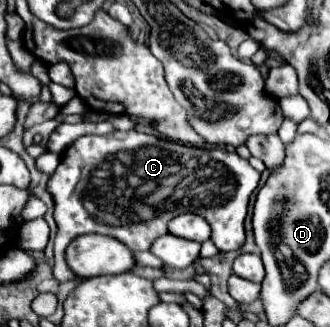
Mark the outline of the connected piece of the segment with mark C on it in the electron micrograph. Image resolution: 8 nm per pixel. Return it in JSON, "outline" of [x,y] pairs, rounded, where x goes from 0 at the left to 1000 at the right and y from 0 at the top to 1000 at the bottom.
{"outline":[[[348,401],[336,413],[318,413],[318,419],[300,419],[300,413],[252,413],[239,419],[215,450],[203,450],[191,468],[185,468],[185,498],[173,511],[173,523],[161,529],[161,541],[148,547],[142,560],[142,590],[161,602],[167,615],[167,670],[173,670],[173,749],[167,749],[167,810],[161,810],[161,841],[167,853],[185,865],[185,859],[209,859],[209,853],[227,853],[227,841],[215,835],[215,823],[203,817],[197,804],[197,755],[215,743],[215,731],[239,725],[239,719],[258,719],[258,713],[306,713],[306,719],[330,719],[330,725],[348,725],[361,731],[373,749],[385,749],[397,768],[445,768],[458,755],[458,743],[488,725],[494,713],[506,713],[506,682],[536,664],[536,657],[555,657],[555,651],[591,651],[591,657],[609,657],[633,694],[639,694],[639,731],[652,737],[658,761],[664,768],[718,768],[730,761],[730,749],[742,743],[742,700],[736,700],[736,676],[748,664],[748,627],[755,627],[755,602],[761,590],[773,584],[773,572],[785,566],[785,547],[791,547],[791,529],[779,517],[767,517],[748,486],[730,486],[718,468],[694,468],[682,462],[676,450],[645,450],[645,456],[627,456],[627,450],[585,450],[585,443],[555,443],[555,437],[536,437],[536,431],[512,431],[512,425],[488,425],[464,407],[427,407],[427,401]]]}

